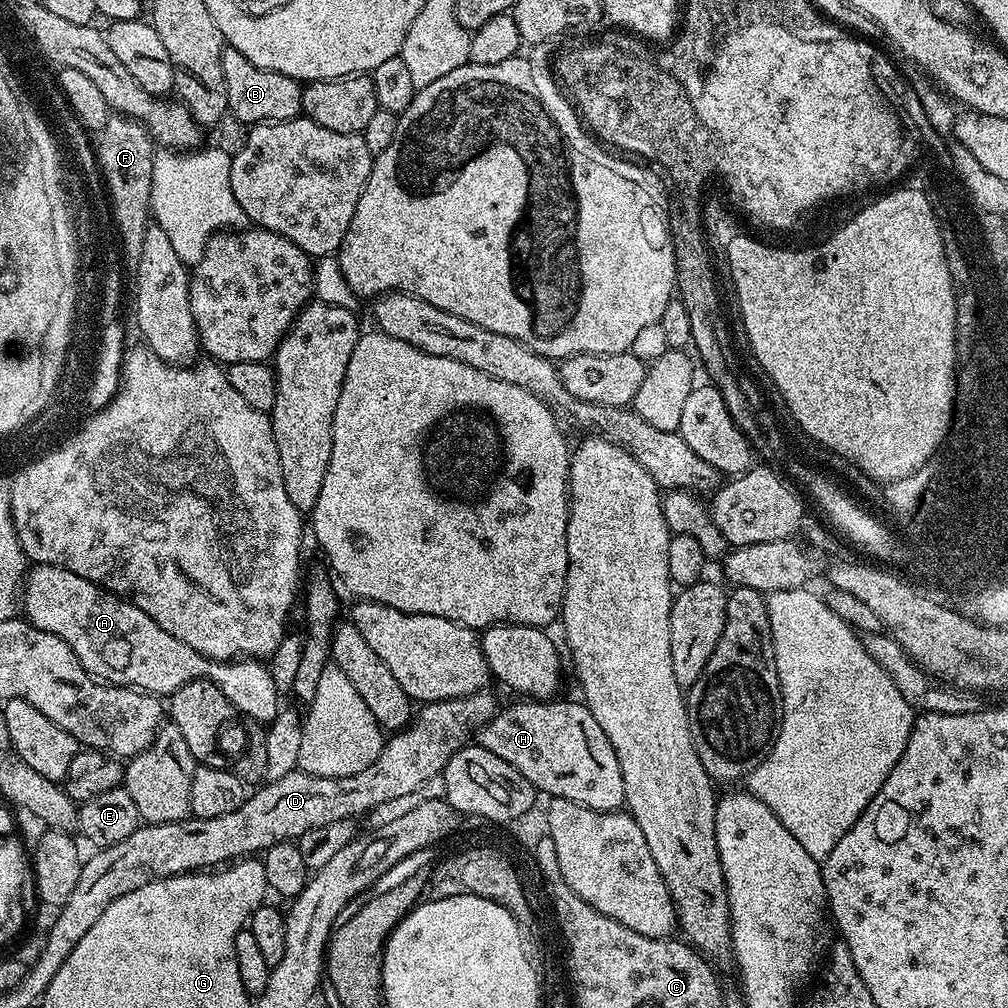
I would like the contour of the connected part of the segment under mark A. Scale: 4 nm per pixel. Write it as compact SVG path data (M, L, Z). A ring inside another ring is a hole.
M49 564L29 567L22 581L22 612L28 623L38 630L46 630L62 638L62 642L66 642L66 646L74 650L84 668L109 684L131 686L149 694L171 694L191 680L207 678L214 682L214 686L218 686L218 690L222 690L222 694L226 694L239 715L241 712L242 715L249 716L249 721L271 722L282 707L280 696L276 693L276 680L260 665L263 663L259 659L241 658L231 662L207 660L205 656L198 654L198 650L190 650L186 642L173 640L170 634L166 634L166 630L162 630L162 626L158 626L158 622L150 618L150 614L138 610L138 606L134 606L129 600L121 600L113 592L82 578L82 574L74 574L74 570Z

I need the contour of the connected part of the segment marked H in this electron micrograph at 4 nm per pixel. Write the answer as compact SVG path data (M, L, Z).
M553 698L543 702L524 702L528 704L512 704L509 708L501 707L491 720L477 728L474 740L479 747L490 750L490 754L498 754L502 762L510 762L522 778L535 786L537 793L545 797L566 798L570 802L578 802L587 808L599 812L615 812L625 807L624 783L622 782L622 766L618 766L618 754L614 754L614 746L610 746L610 738L594 714L590 714L588 705L576 700L560 700Z

